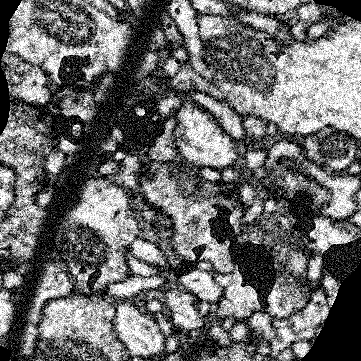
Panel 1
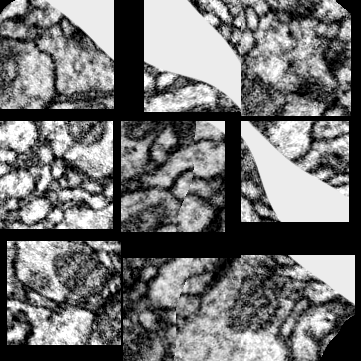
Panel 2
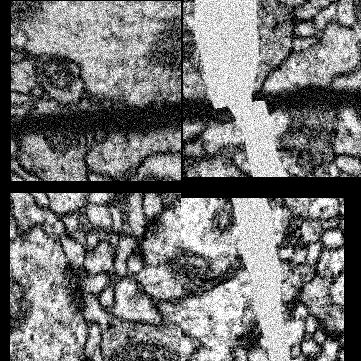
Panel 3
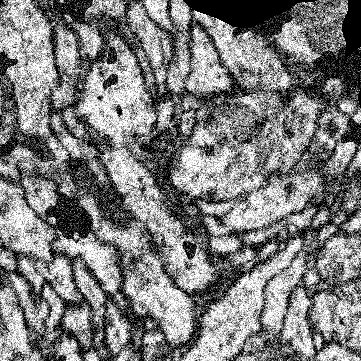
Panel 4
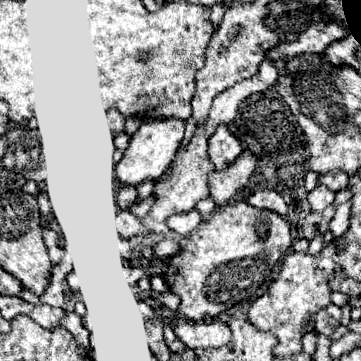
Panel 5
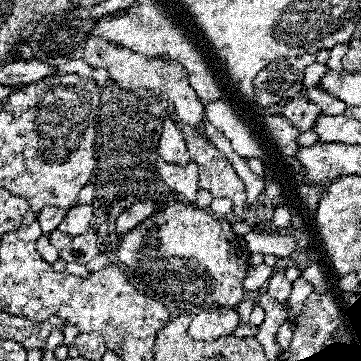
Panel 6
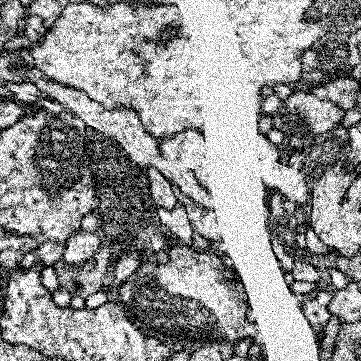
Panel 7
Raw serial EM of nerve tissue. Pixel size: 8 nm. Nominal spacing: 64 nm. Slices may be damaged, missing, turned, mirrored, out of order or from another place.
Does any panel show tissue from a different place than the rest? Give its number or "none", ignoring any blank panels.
4

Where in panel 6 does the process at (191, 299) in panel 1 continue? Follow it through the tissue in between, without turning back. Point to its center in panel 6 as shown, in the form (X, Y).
(278, 288)

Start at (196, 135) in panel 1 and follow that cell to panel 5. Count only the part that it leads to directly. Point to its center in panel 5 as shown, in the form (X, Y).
(152, 147)

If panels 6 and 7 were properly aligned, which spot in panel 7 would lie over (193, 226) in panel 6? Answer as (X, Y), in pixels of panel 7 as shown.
(186, 265)

